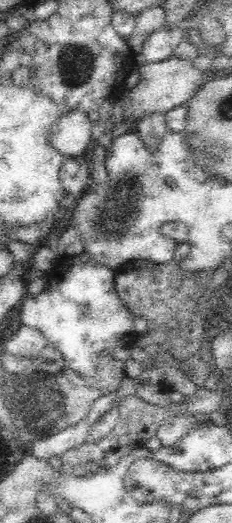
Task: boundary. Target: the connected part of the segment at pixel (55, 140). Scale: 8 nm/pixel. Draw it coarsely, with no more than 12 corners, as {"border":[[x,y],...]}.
{"border":[[66,112],[50,128],[50,146],[64,158],[92,142],[84,112]]}

